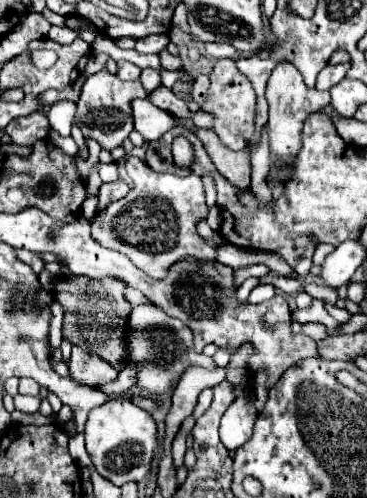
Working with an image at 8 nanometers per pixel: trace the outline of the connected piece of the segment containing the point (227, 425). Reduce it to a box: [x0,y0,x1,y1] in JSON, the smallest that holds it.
[220,397,258,451]

